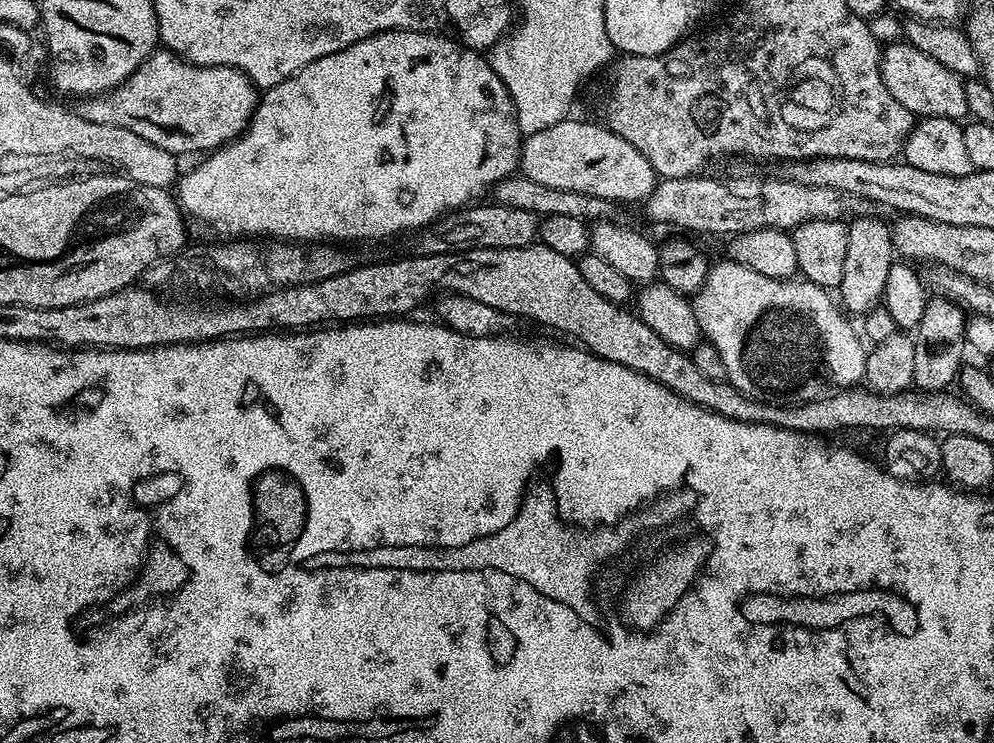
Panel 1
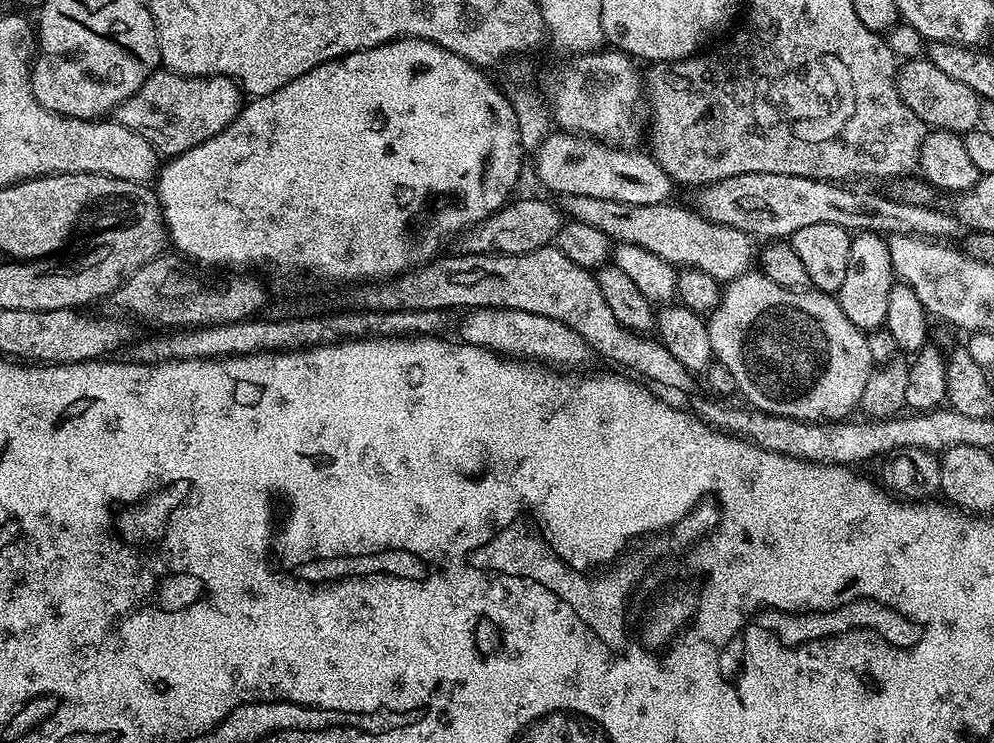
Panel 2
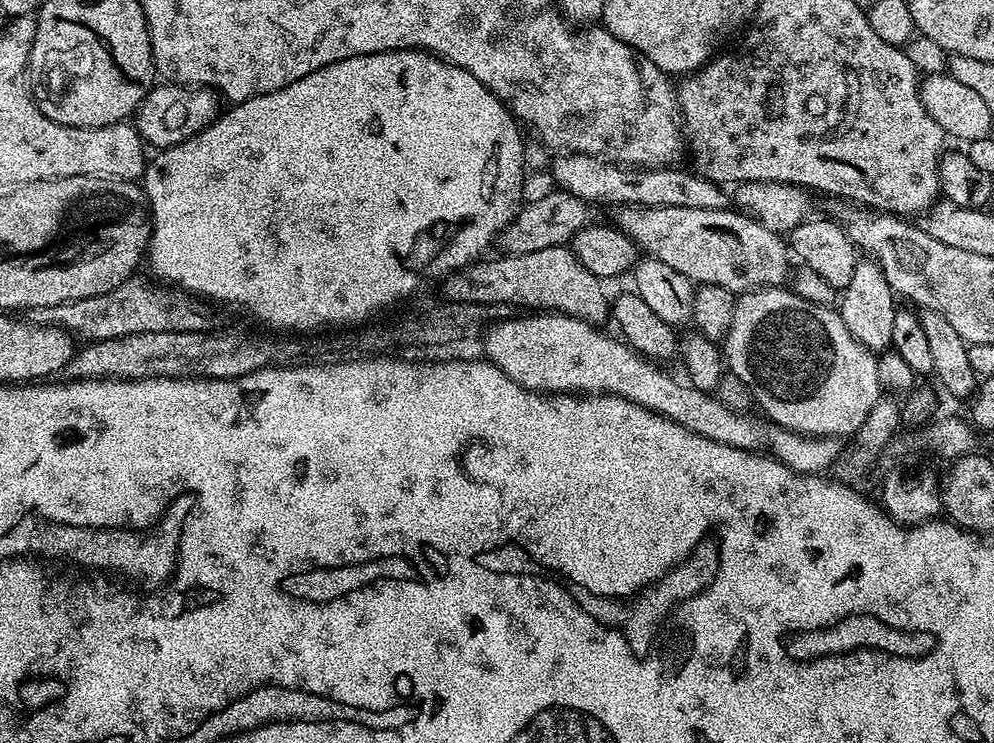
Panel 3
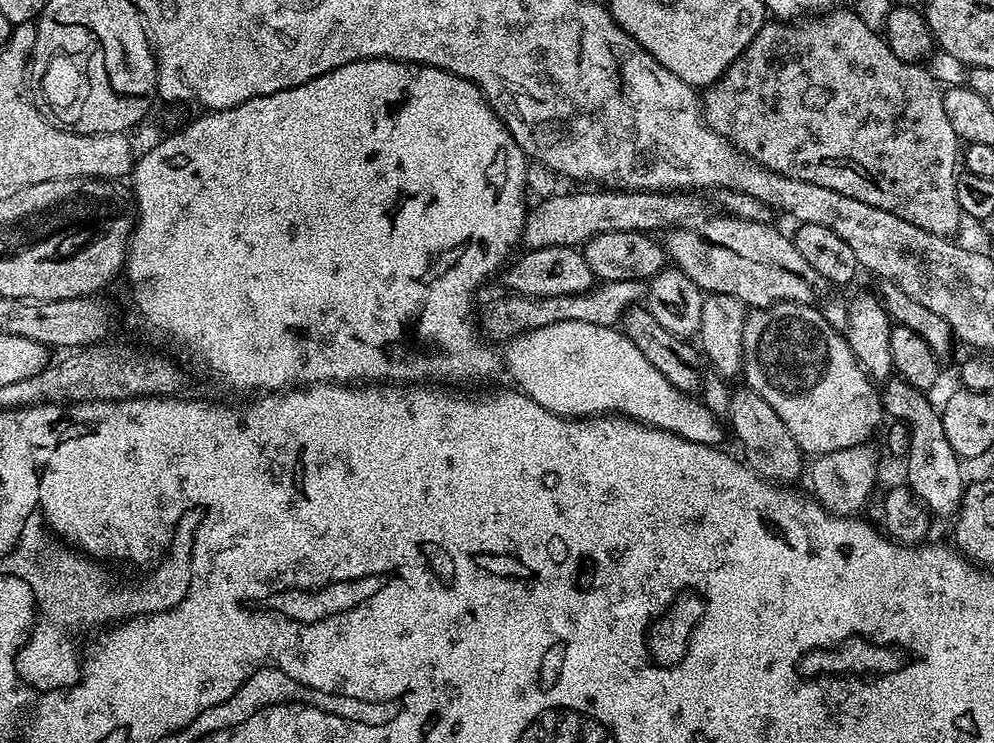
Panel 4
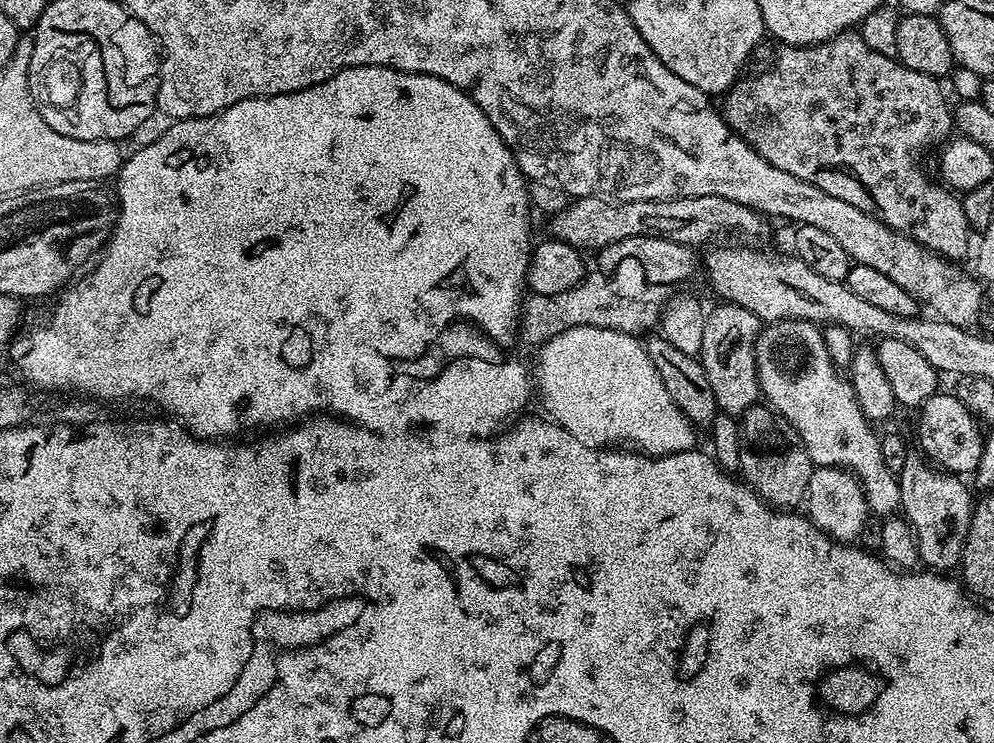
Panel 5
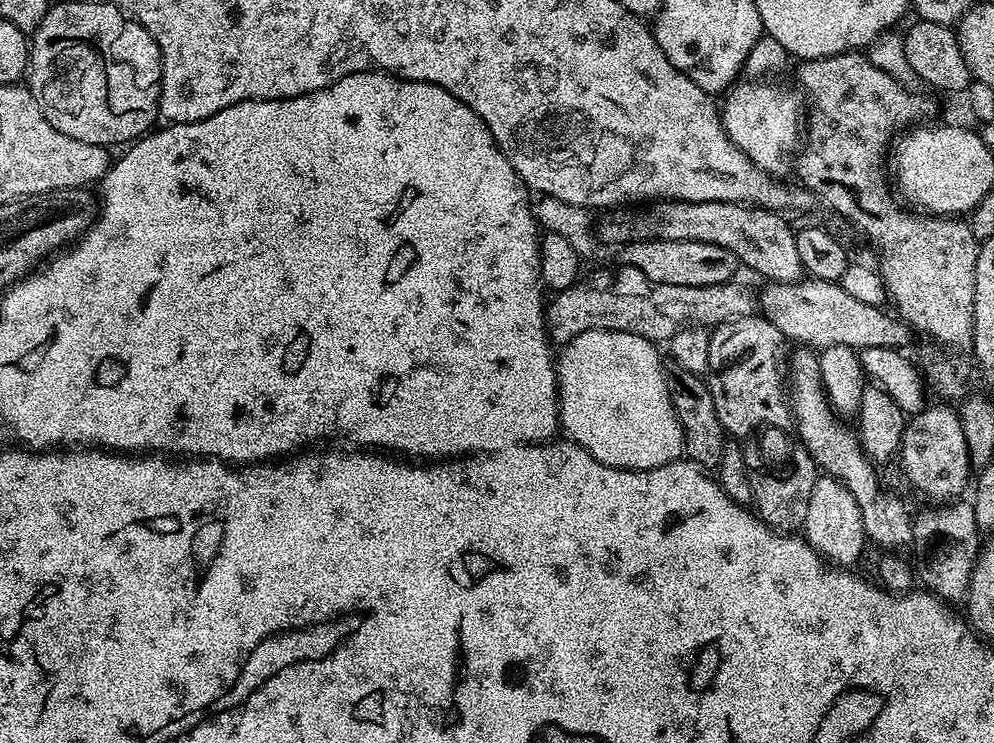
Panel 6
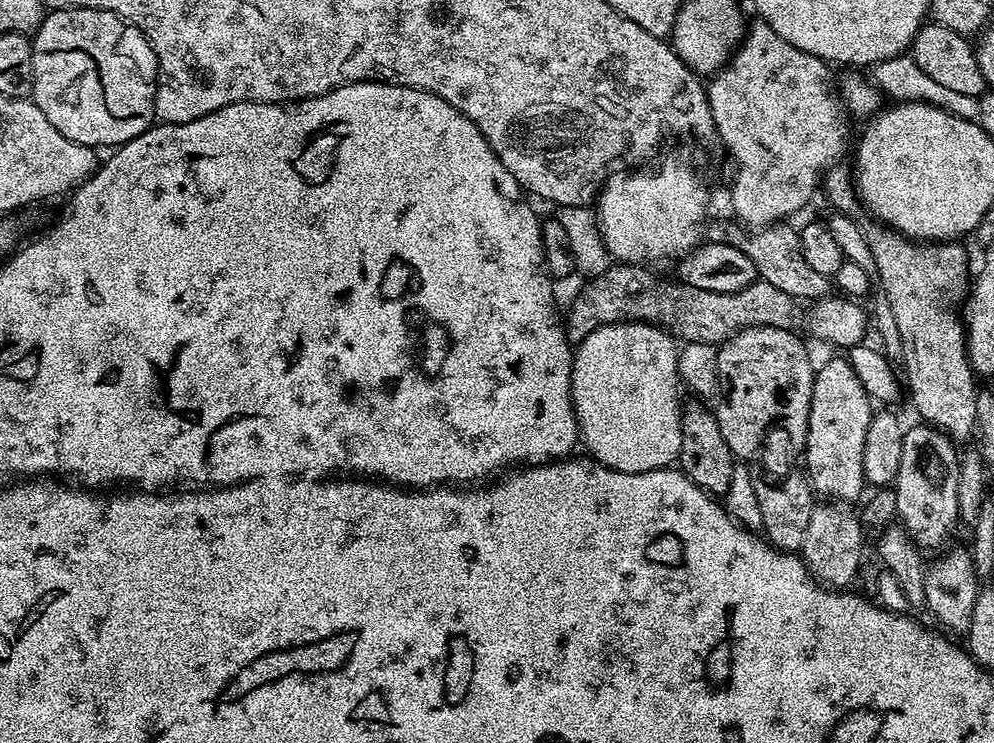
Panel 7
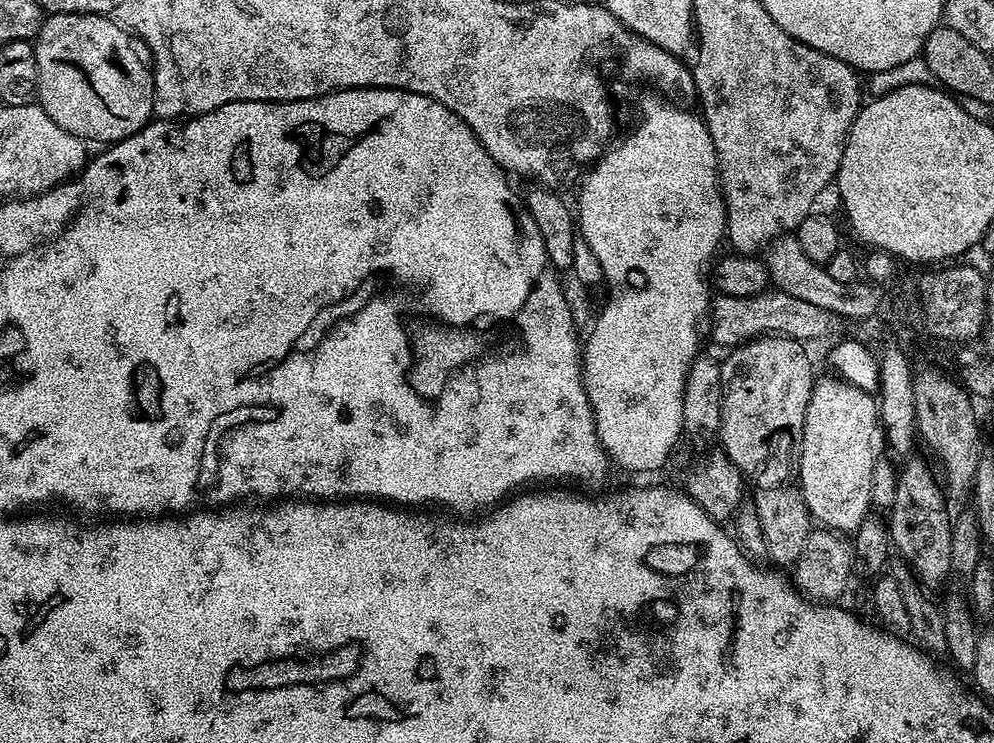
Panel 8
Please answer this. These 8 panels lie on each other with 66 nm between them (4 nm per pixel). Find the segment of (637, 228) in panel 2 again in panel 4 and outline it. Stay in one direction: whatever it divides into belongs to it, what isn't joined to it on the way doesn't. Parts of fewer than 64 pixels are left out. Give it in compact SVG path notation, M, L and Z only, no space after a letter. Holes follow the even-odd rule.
M727 214L717 215L709 222L704 236L695 232L695 227L677 226L663 237L667 259L684 272L686 278L692 279L706 294L726 294L753 309L777 303L812 304L815 301L816 287L821 287L822 281L810 262L798 254L791 235L783 236L778 227L771 224L760 225Z

